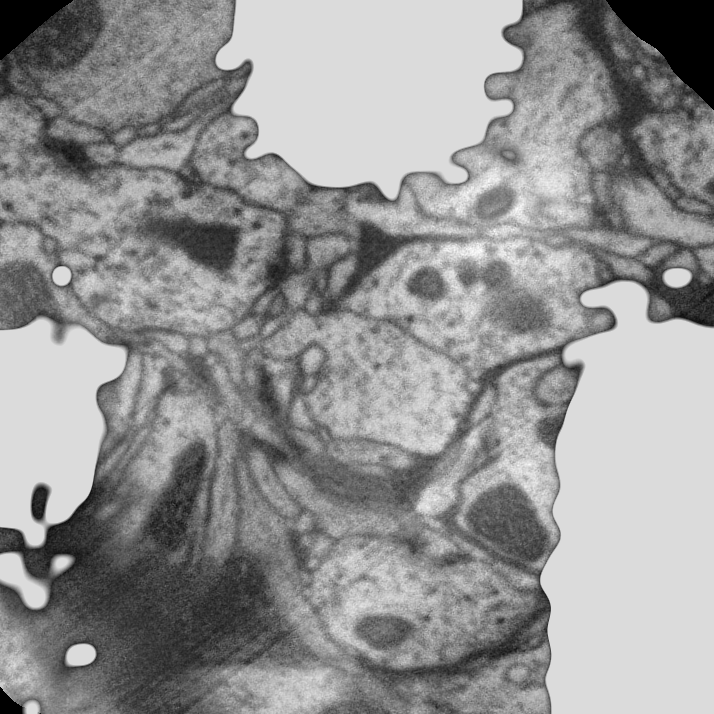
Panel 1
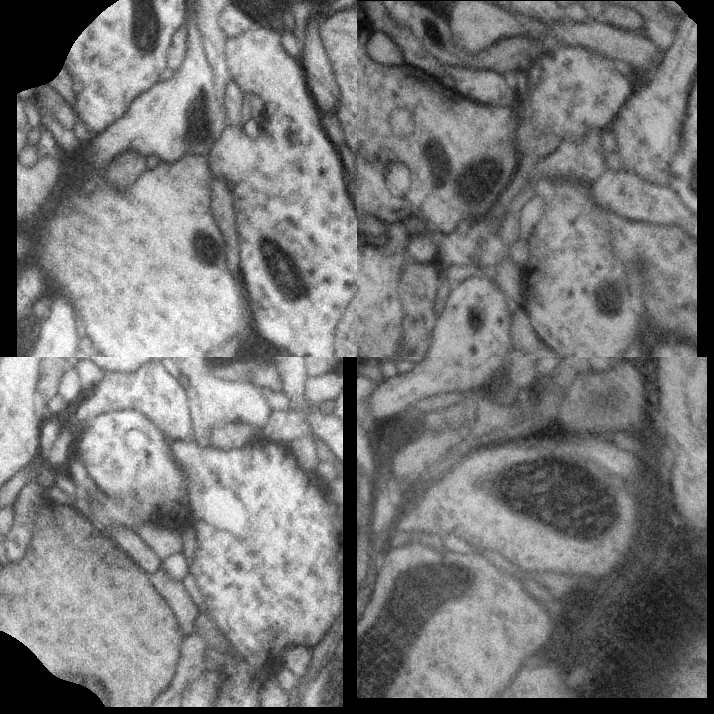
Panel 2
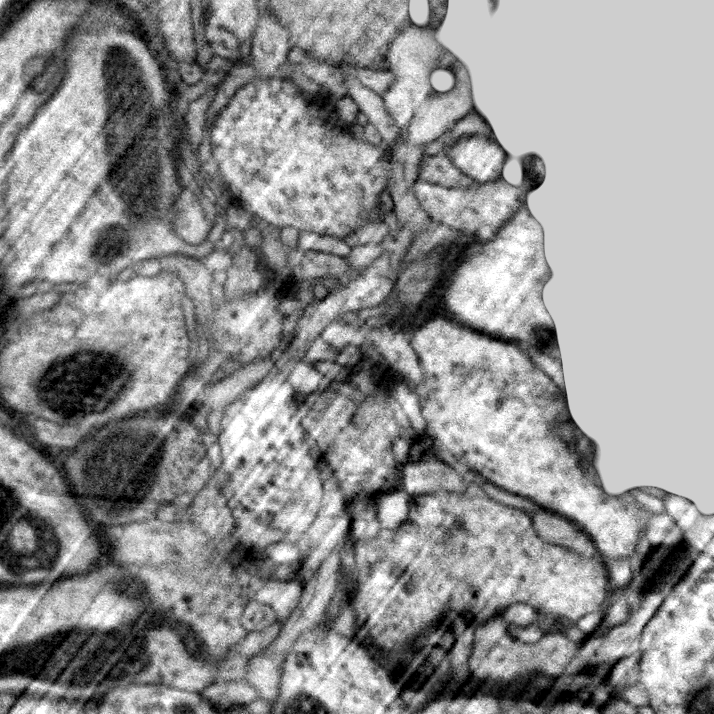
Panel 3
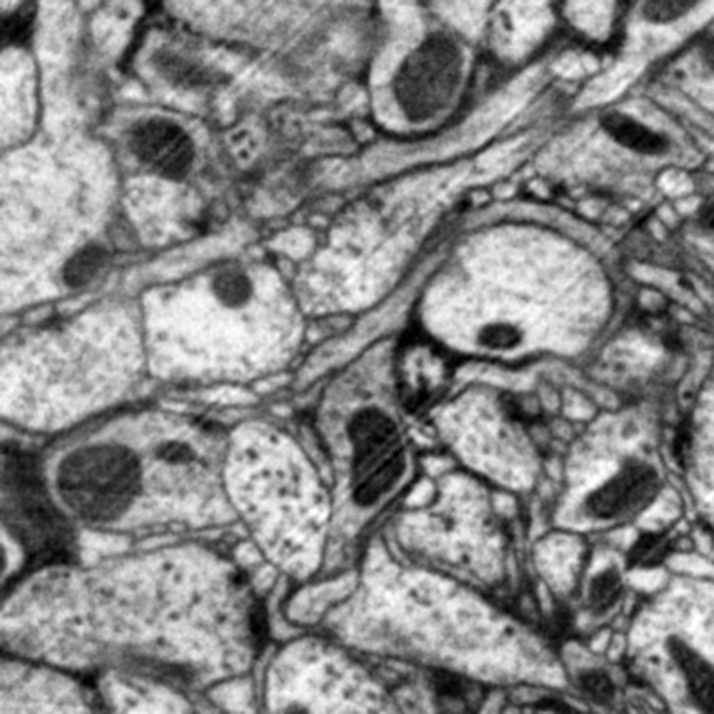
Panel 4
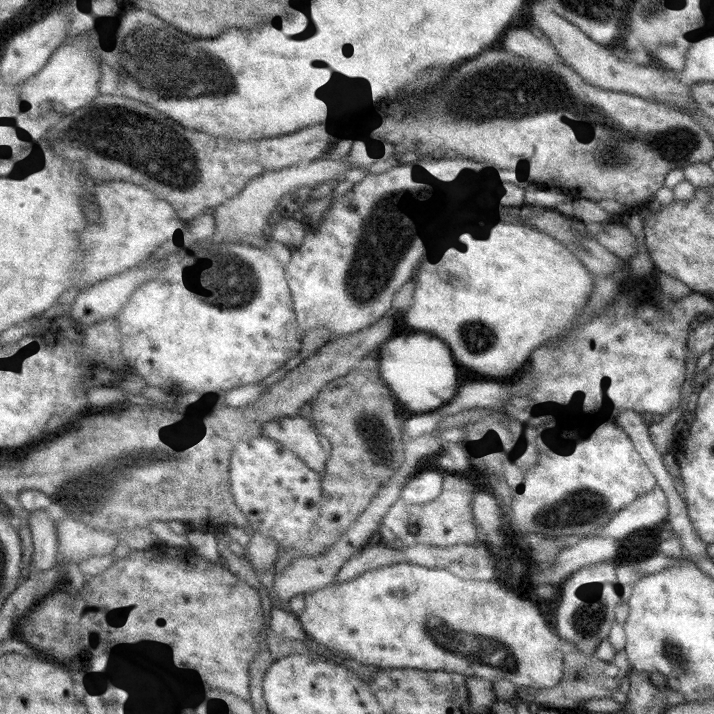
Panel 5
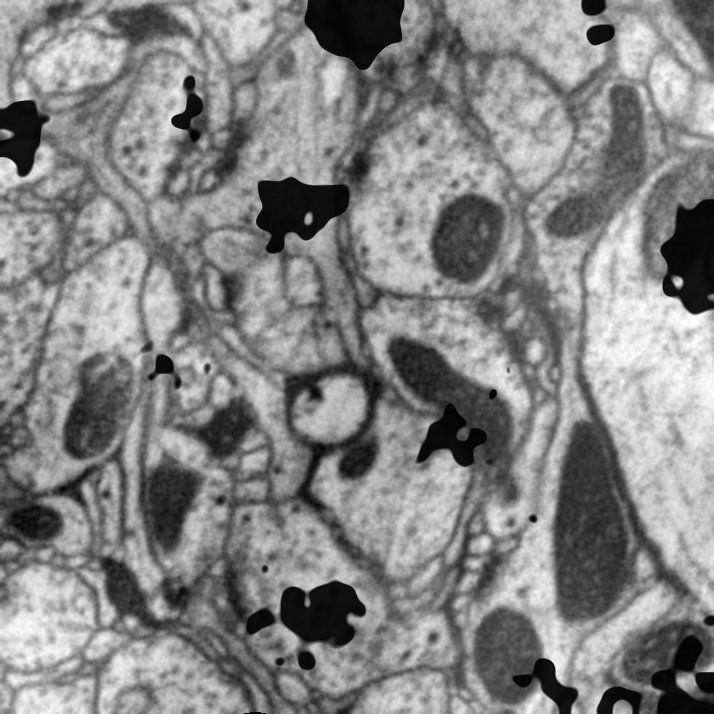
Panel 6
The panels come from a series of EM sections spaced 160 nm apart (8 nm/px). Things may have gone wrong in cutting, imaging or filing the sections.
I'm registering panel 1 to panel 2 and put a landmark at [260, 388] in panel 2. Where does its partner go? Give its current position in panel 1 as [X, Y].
[332, 269]

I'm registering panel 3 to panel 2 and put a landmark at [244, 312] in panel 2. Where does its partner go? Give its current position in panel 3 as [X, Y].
[486, 311]

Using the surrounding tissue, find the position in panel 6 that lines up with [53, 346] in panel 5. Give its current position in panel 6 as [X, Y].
[429, 61]

